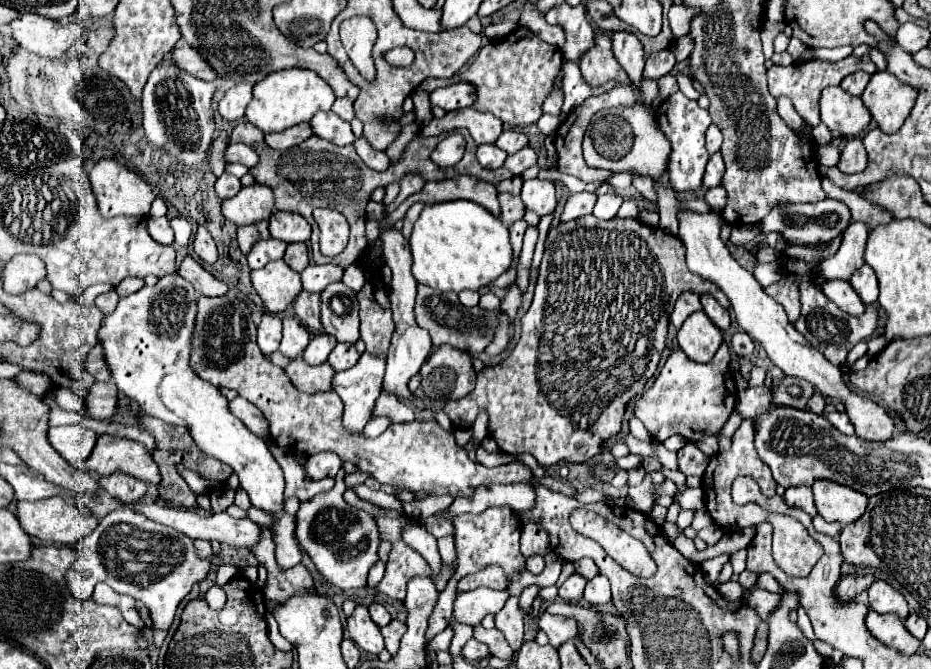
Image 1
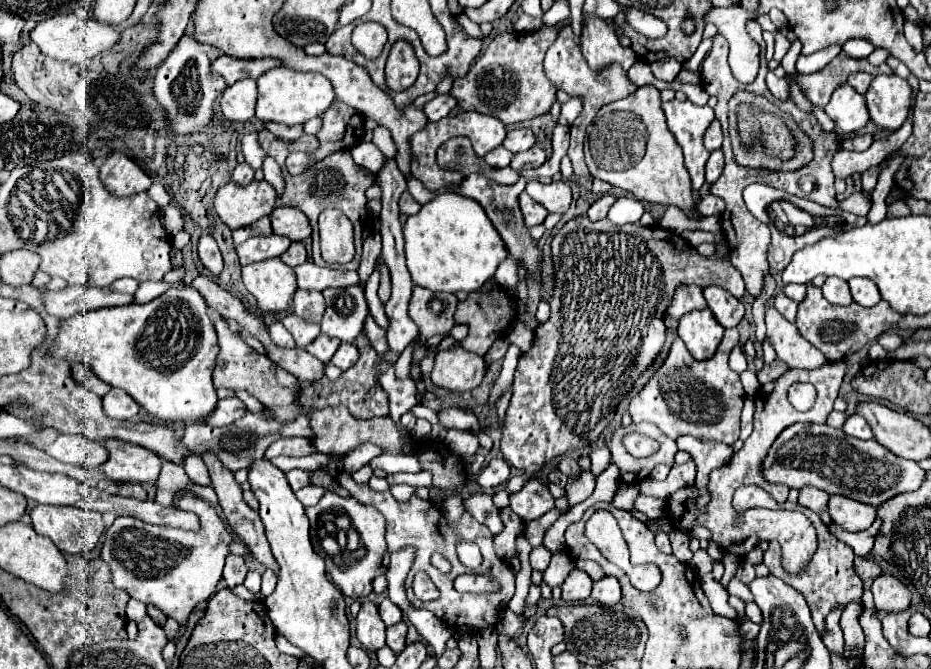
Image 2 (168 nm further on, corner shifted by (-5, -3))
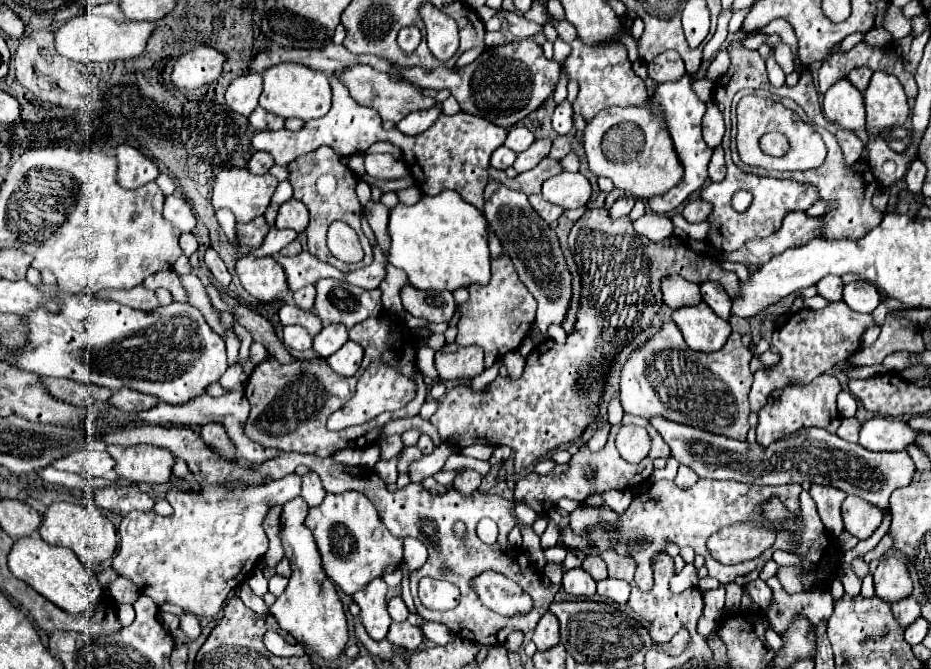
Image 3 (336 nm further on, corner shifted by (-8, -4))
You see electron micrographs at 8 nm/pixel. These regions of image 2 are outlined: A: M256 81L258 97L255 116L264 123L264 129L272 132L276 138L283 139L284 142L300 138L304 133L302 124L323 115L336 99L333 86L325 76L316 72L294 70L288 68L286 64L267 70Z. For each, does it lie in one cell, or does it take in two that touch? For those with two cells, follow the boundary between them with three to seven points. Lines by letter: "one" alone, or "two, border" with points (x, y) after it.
A: two, border (264, 123), (266, 121), (275, 121), (287, 125), (301, 125)

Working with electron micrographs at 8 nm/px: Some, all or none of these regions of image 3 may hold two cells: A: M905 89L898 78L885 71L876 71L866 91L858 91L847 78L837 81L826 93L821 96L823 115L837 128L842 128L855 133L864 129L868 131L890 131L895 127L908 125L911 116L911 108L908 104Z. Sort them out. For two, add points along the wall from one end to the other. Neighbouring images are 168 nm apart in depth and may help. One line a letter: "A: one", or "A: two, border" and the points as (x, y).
A: two, border (863, 92), (865, 125), (867, 128)

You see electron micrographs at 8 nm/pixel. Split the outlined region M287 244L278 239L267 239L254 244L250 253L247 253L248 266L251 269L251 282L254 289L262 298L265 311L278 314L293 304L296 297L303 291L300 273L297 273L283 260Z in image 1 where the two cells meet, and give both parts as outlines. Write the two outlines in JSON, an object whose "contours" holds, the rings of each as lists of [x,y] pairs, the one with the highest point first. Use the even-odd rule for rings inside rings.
{"contours":[[[[273,238],[254,244],[250,253],[247,253],[248,266],[251,270],[262,269],[268,263],[283,259],[286,249],[286,243]]],[[[283,260],[268,263],[266,267],[251,270],[251,282],[262,298],[265,311],[278,314],[293,304],[303,291],[300,273],[297,273]]]]}

